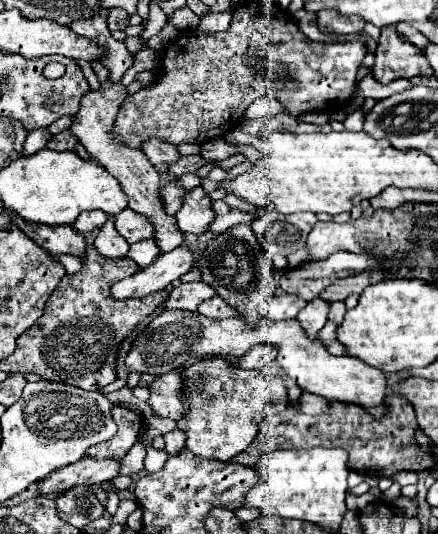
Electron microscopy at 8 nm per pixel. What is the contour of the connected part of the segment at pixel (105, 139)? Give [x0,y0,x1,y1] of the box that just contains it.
[71,83,183,253]

